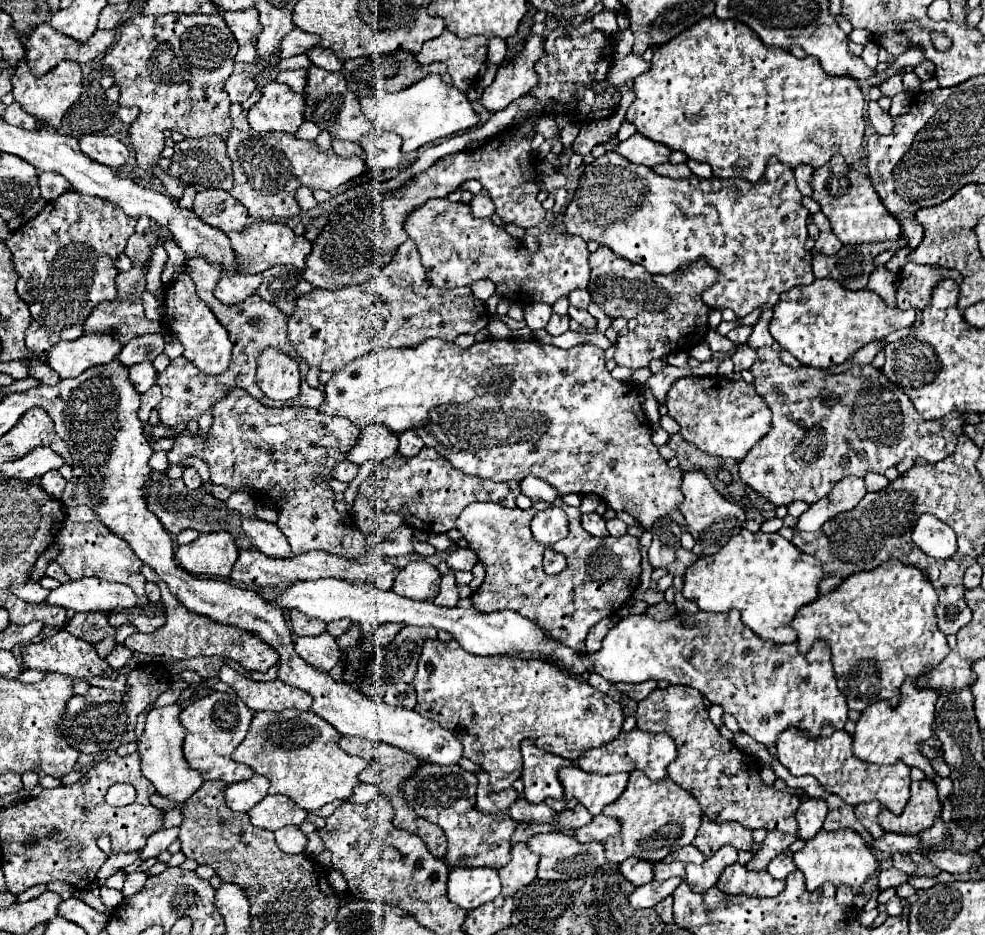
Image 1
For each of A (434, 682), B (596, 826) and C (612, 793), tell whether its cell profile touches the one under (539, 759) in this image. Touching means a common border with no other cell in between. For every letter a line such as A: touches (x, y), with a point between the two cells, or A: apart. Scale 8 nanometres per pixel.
A: touches (541, 749)
B: apart
C: touches (559, 778)

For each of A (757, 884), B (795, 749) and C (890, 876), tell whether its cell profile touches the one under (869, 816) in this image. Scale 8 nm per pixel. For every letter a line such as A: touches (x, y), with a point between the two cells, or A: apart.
A: apart
B: touches (869, 802)
C: apart

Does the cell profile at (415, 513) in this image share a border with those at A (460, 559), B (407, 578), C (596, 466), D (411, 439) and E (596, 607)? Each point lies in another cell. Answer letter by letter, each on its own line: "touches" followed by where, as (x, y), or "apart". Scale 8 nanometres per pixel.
A: apart
B: apart
C: touches (468, 473)
D: touches (412, 455)
E: touches (483, 501)

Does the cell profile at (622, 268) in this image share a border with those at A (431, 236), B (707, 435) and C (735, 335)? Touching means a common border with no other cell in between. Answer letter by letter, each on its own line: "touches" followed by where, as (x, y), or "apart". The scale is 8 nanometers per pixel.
A: touches (589, 269)
B: apart
C: apart

